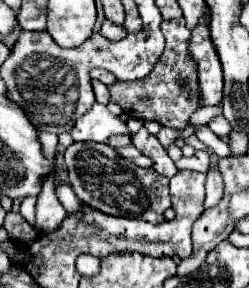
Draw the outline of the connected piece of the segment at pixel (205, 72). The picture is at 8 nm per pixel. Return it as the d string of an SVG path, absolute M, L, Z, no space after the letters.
M200 18L198 26L192 30L190 56L198 66L198 104L212 106L222 100L222 66L210 38L208 18Z

